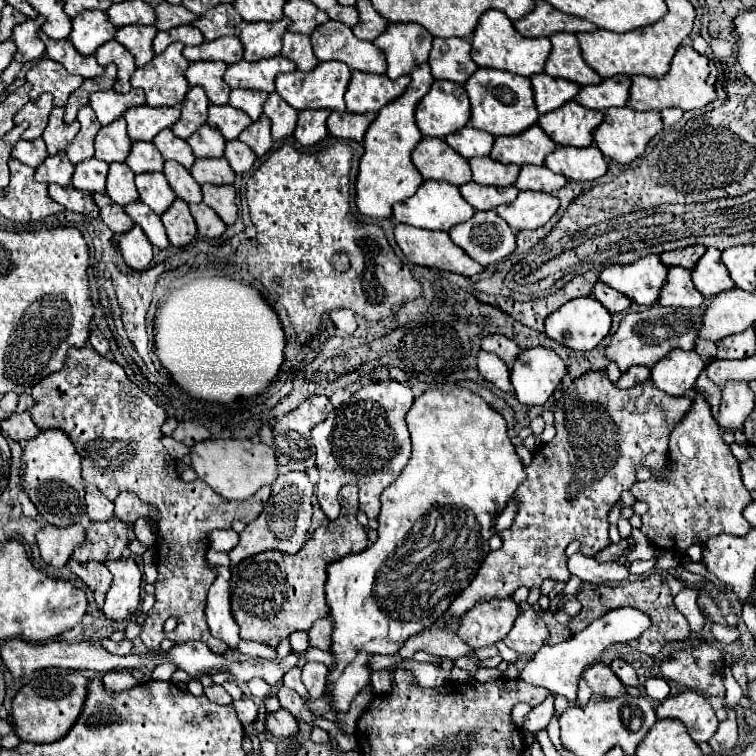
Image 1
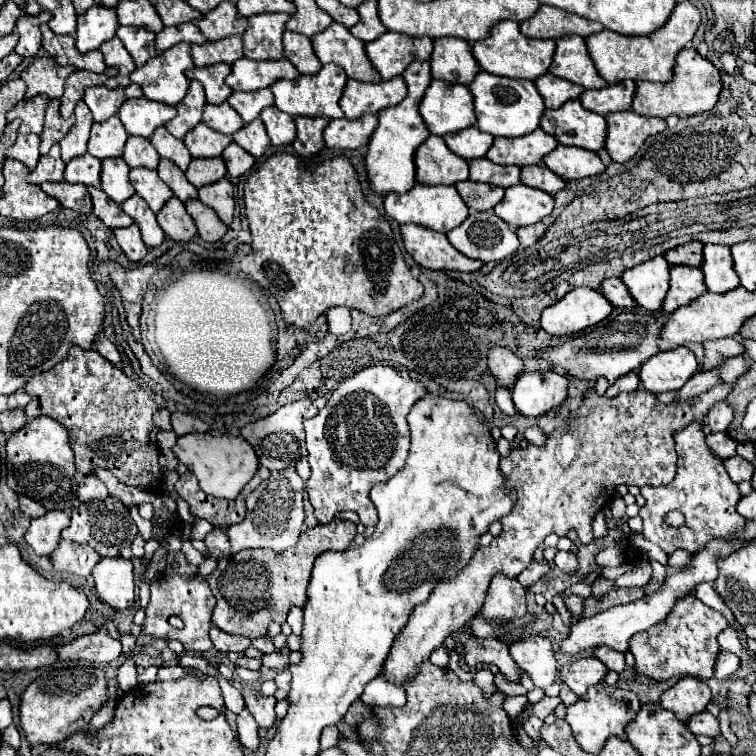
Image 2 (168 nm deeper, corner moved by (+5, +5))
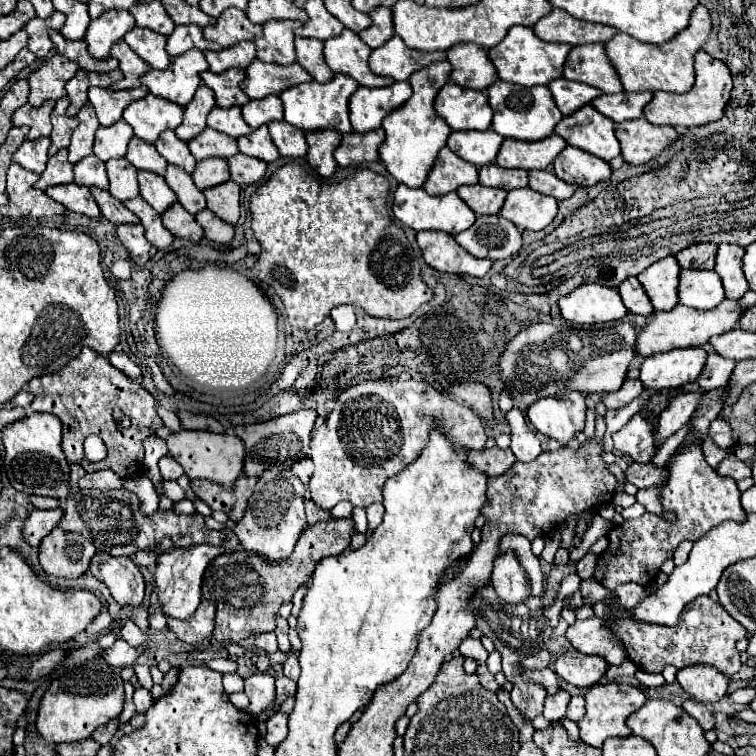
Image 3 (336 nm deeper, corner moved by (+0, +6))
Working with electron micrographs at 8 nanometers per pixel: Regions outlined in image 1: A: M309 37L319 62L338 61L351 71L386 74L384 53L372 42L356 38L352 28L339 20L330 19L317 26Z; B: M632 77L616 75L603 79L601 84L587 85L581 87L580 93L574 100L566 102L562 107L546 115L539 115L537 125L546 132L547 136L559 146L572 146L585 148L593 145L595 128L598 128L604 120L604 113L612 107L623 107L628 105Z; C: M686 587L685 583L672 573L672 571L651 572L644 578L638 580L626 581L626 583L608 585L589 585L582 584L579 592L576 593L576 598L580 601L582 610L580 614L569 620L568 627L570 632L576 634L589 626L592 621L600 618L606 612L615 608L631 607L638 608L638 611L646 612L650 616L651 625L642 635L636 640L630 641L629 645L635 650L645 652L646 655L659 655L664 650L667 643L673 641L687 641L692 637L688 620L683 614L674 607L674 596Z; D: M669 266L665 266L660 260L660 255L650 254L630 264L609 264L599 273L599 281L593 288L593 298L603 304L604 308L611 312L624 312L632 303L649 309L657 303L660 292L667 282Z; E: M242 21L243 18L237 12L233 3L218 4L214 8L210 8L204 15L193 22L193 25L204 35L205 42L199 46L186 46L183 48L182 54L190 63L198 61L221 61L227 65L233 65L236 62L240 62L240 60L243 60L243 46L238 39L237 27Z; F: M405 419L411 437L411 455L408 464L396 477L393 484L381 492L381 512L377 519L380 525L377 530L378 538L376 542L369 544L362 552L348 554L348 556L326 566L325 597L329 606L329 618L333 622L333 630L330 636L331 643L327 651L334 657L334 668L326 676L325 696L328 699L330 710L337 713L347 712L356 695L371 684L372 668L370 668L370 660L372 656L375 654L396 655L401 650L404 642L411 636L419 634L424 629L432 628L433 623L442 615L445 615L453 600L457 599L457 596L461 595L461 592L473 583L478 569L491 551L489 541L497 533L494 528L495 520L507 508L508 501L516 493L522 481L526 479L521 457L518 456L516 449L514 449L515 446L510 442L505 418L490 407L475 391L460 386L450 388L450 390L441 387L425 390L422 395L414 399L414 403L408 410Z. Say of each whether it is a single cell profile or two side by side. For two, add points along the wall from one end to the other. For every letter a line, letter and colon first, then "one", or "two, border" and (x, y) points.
A: one
B: two, border (574, 100), (591, 109), (598, 109), (603, 113)
C: one
D: two, border (599, 281), (617, 289), (632, 302)
E: two, border (237, 34), (222, 35), (205, 41)
F: one

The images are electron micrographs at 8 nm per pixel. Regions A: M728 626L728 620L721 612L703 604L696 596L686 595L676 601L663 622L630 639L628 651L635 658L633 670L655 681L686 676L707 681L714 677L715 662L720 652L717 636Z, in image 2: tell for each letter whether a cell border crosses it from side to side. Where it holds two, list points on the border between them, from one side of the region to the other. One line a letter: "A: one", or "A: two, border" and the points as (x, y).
A: one

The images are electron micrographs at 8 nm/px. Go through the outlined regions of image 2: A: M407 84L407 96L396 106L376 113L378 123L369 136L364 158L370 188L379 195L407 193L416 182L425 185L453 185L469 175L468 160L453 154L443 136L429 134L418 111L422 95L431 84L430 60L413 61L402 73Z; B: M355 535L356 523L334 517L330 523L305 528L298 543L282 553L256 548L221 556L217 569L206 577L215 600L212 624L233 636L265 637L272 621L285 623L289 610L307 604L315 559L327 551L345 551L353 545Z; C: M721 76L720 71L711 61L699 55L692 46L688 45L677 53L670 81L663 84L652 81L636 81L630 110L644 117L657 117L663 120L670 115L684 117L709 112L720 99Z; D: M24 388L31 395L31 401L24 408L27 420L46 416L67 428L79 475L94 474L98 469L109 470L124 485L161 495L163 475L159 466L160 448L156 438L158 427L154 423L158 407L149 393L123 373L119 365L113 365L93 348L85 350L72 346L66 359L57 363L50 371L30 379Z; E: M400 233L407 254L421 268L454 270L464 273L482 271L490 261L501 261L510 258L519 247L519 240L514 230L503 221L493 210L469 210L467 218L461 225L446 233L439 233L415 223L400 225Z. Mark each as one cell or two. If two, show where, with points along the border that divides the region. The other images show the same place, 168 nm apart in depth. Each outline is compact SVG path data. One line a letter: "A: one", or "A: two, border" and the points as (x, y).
A: two, border (429, 134), (413, 153), (416, 181)
B: one
C: one
D: one
E: two, border (446, 234), (449, 242), (455, 248), (471, 258), (480, 260), (485, 265)

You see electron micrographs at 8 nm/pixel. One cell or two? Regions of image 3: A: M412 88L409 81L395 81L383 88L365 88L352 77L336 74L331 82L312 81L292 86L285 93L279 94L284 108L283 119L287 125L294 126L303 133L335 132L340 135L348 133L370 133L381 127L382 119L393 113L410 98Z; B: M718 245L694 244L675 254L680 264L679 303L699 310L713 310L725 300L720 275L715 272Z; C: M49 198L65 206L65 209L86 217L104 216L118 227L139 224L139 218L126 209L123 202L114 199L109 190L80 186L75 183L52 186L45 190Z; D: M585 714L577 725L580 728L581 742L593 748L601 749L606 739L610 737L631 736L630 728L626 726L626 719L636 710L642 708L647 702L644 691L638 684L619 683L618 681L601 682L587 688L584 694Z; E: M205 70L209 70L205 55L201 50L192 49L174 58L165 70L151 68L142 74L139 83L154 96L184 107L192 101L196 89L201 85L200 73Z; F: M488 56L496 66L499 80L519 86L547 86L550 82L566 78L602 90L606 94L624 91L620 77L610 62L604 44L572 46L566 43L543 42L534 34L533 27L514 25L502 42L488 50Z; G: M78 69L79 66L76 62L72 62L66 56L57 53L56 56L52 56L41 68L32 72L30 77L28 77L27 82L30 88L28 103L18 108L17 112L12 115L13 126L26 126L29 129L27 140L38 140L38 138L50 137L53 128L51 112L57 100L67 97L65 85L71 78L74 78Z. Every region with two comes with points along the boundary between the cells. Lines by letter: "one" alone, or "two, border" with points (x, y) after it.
A: two, border (359, 86), (351, 94), (348, 101), (348, 119), (353, 132)
B: two, border (681, 269), (697, 269), (713, 269)
C: two, border (89, 187), (89, 191), (101, 214)
D: one
E: one
F: two, border (573, 46), (565, 59), (563, 76)
G: two, border (55, 101), (53, 99), (46, 99), (39, 106), (28, 103)

